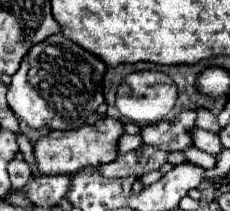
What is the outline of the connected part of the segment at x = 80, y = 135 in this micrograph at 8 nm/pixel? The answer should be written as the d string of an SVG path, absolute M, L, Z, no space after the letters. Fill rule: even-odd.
M105 117L101 123L97 123L97 129L93 125L81 125L73 131L51 131L49 135L41 137L35 143L35 161L43 175L61 175L61 173L73 173L85 167L97 167L105 165L117 159L117 141L125 133L123 123L119 119Z

